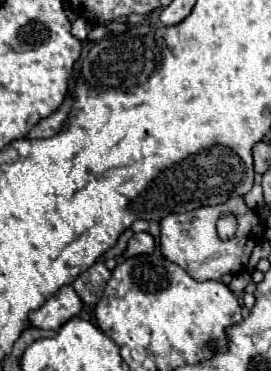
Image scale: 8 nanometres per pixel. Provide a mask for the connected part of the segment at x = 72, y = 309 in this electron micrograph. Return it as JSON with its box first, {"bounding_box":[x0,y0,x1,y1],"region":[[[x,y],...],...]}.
{"bounding_box":[28,285,82,331],"region":[[[66,285],[58,293],[54,293],[42,307],[30,311],[28,321],[32,327],[58,331],[62,327],[62,323],[76,317],[80,313],[80,309],[82,309],[80,297],[76,295],[76,291],[70,285]]]}

